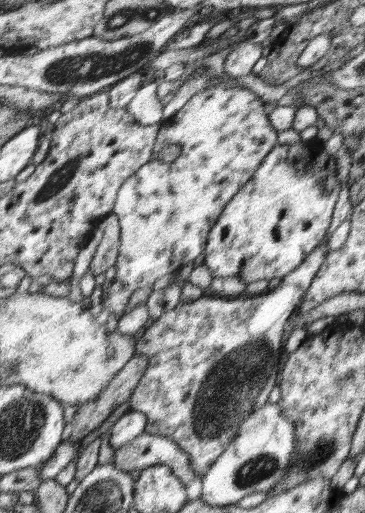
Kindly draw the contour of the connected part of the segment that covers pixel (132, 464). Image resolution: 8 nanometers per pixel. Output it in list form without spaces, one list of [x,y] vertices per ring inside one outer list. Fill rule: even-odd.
[[[145,431],[130,443],[114,449],[114,465],[122,472],[146,469],[155,463],[169,465],[172,474],[188,488],[194,481],[194,471],[189,466],[188,455],[170,438],[152,435]]]

